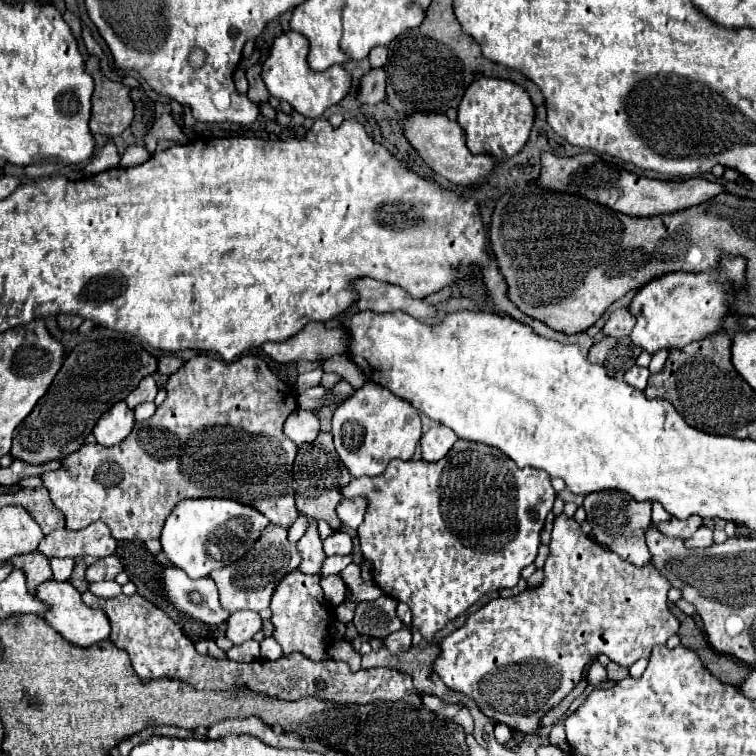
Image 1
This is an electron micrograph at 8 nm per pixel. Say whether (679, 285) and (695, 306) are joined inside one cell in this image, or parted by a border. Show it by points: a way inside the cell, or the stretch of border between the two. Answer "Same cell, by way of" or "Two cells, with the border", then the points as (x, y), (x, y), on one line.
Same cell, by way of (687, 296)

